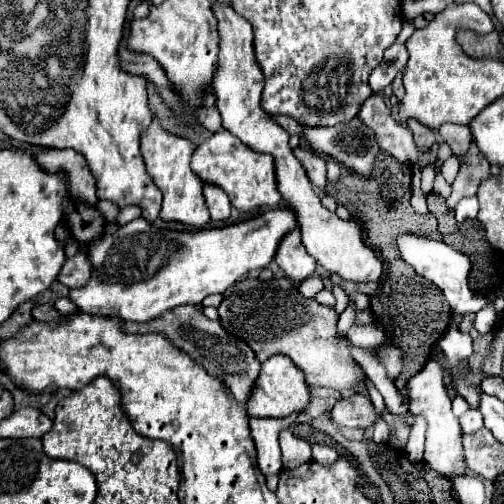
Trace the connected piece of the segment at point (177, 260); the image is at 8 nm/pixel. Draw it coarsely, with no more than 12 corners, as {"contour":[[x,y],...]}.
{"contour":[[290,206],[88,244],[86,314],[150,322],[274,260]]}

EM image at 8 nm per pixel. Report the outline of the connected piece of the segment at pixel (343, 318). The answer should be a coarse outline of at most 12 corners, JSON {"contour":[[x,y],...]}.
{"contour":[[354,300],[340,314],[338,332],[346,334],[356,316]]}

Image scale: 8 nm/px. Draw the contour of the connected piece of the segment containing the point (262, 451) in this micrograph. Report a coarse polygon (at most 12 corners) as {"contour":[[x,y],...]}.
{"contour":[[250,418],[256,464],[264,476],[282,472],[280,432],[286,418]]}

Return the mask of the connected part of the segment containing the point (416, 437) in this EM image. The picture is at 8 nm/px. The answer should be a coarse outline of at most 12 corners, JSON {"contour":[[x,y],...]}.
{"contour":[[414,418],[406,454],[410,462],[422,460],[426,420]]}

